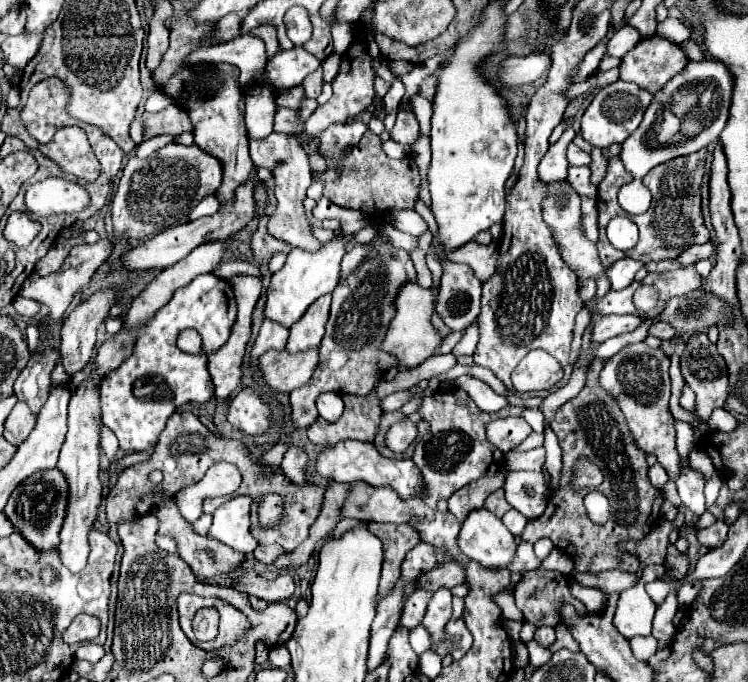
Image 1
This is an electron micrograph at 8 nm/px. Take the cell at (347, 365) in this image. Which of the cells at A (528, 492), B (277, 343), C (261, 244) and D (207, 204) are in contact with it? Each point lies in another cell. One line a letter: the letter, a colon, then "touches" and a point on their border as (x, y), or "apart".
A: apart
B: apart
C: apart
D: apart

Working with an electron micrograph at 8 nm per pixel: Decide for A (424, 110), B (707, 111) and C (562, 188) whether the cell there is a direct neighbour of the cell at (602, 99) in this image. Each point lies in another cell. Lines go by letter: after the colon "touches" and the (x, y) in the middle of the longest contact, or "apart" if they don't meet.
A: apart
B: touches (641, 120)
C: apart

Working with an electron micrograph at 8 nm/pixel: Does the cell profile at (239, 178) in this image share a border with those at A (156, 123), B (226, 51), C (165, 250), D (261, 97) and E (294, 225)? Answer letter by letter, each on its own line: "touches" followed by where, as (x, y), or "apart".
A: touches (192, 125)
B: touches (239, 72)
C: touches (238, 187)
D: touches (243, 115)
E: touches (249, 154)

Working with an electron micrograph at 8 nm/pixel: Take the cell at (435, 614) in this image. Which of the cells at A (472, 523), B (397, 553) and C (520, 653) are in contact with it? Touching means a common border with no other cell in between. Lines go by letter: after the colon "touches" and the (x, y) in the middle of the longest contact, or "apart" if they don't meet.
A: apart
B: apart
C: apart

